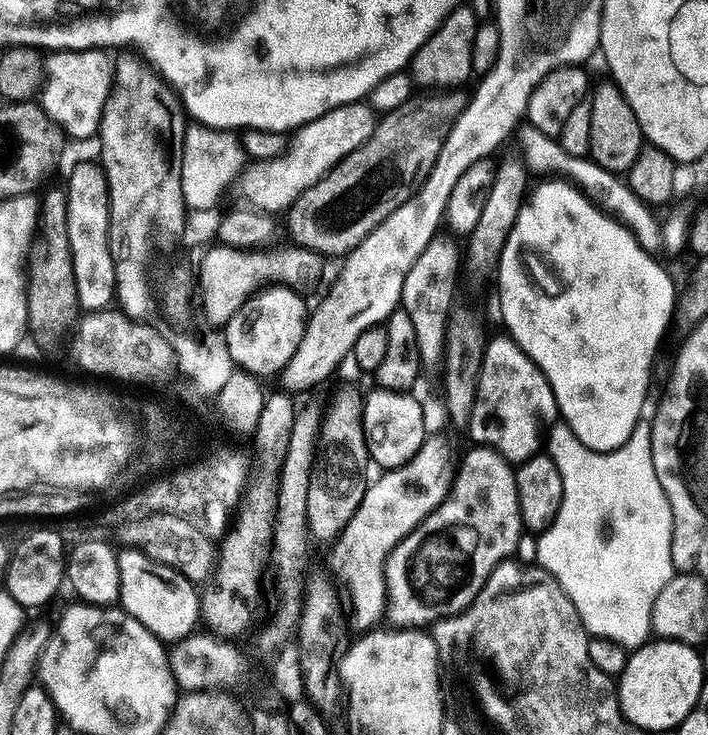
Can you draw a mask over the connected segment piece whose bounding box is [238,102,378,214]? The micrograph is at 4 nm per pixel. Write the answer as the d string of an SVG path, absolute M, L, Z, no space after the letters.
M357 102L343 104L311 120L309 124L301 124L295 129L288 149L285 147L272 159L257 159L243 169L238 177L241 194L253 196L260 203L258 208L261 213L283 213L310 186L314 186L318 178L326 175L328 169L357 149L376 128L377 119L377 113L369 103Z

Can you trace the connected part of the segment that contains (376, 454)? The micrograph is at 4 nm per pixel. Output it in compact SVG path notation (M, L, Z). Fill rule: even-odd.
M377 387L364 397L364 437L368 443L368 454L377 469L387 470L408 464L423 446L424 408L415 400L415 395L406 392L391 392Z

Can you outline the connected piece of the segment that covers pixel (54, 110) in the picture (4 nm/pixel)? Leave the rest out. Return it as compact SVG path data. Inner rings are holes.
M100 46L75 50L56 50L47 57L44 87L38 103L44 112L63 130L67 137L88 140L97 135L104 107L114 83L116 66ZM52 56L52 57L51 57Z

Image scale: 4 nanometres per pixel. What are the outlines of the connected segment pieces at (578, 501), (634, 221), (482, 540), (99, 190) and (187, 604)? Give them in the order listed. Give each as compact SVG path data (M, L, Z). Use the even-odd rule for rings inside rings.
M641 418L634 426L630 438L621 448L615 448L612 452L595 452L586 447L570 430L570 426L563 422L557 422L551 425L550 431L546 436L546 454L558 466L558 474L562 474L562 506L554 518L554 522L544 532L539 533L536 541L536 559L539 567L545 568L547 572L554 577L566 590L566 594L574 602L578 610L580 620L584 627L588 629L592 636L601 636L610 638L618 642L623 648L635 650L642 645L649 643L653 635L652 630L652 611L654 610L654 598L670 582L674 574L672 567L672 511L670 502L662 490L662 482L658 482L658 474L654 474L654 462L652 461L652 421L648 418Z
M527 122L521 123L514 132L514 140L520 143L519 159L523 160L525 168L529 173L540 175L540 178L563 178L576 185L600 211L611 216L613 220L619 220L625 228L629 228L636 236L636 241L646 249L647 252L655 253L658 248L658 237L660 234L661 221L652 217L653 209L644 201L639 200L634 190L617 173L598 166L588 156L575 156L566 154L562 150L559 139L554 136L542 134Z
M472 446L461 460L459 457L448 496L388 555L384 567L388 587L387 623L392 623L389 625L396 630L424 630L448 616L466 611L493 570L515 553L518 538L524 531L513 465L493 448Z
M95 159L84 160L68 176L68 241L74 266L74 284L81 309L98 312L116 300L116 275L110 258L110 194L103 168Z
M124 550L118 555L120 571L119 607L129 612L146 630L150 630L160 640L175 642L197 631L202 620L200 611L201 593L197 585L187 580L181 572L154 562L145 552ZM197 623L197 624L196 624Z

